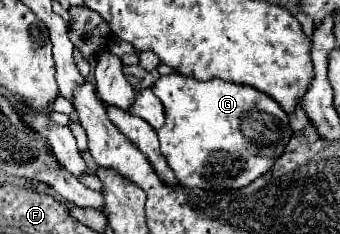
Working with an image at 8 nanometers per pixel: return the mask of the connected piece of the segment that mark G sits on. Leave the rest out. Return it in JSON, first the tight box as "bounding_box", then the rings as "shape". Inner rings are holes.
{"bounding_box":[152,73,292,191],"shape":[[[170,73],[162,75],[152,91],[166,109],[166,123],[158,131],[160,151],[176,179],[190,189],[228,191],[250,185],[272,167],[292,137],[284,109],[250,85],[222,79],[196,81]]]}

